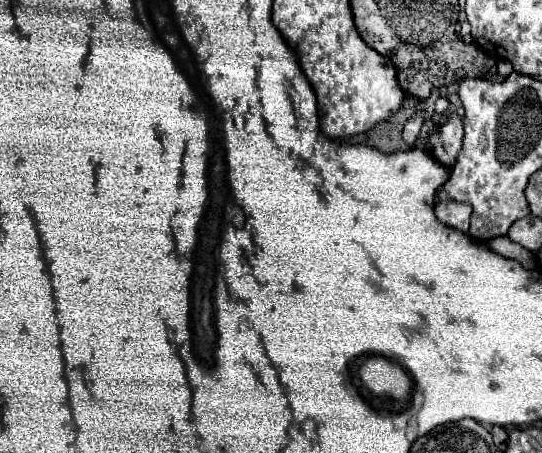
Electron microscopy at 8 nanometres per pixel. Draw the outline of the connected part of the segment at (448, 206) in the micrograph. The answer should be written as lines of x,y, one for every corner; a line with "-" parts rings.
441,201
435,205
435,215
441,223
455,227
459,231
469,229
469,217
471,217
471,205
459,203
459,201

